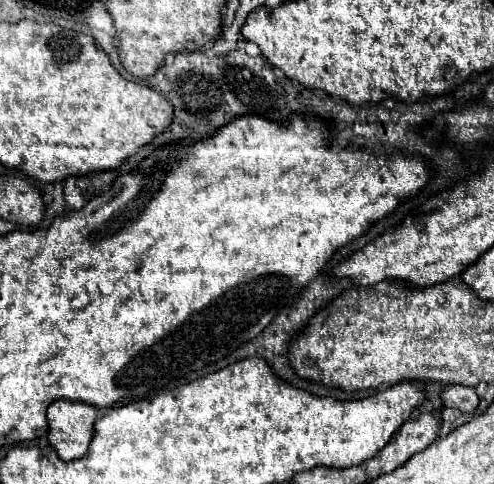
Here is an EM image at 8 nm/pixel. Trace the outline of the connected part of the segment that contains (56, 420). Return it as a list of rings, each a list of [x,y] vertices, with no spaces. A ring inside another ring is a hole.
[[[56,400],[48,406],[48,442],[64,462],[86,454],[96,418],[96,408],[84,402]]]

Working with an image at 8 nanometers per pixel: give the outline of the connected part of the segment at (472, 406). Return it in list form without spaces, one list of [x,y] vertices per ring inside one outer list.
[[[446,386],[442,392],[442,400],[446,408],[458,408],[460,412],[474,412],[478,408],[478,394],[472,386]]]

